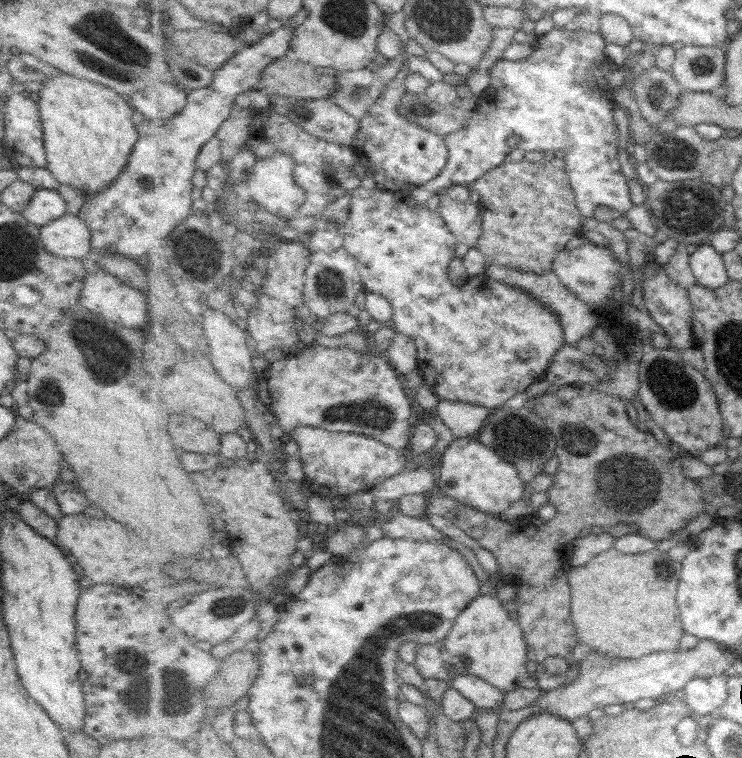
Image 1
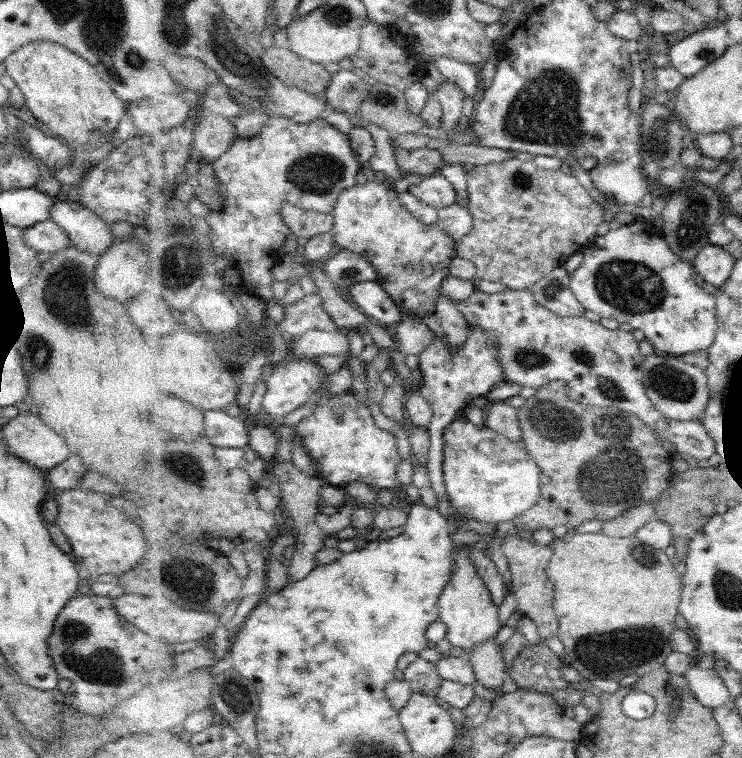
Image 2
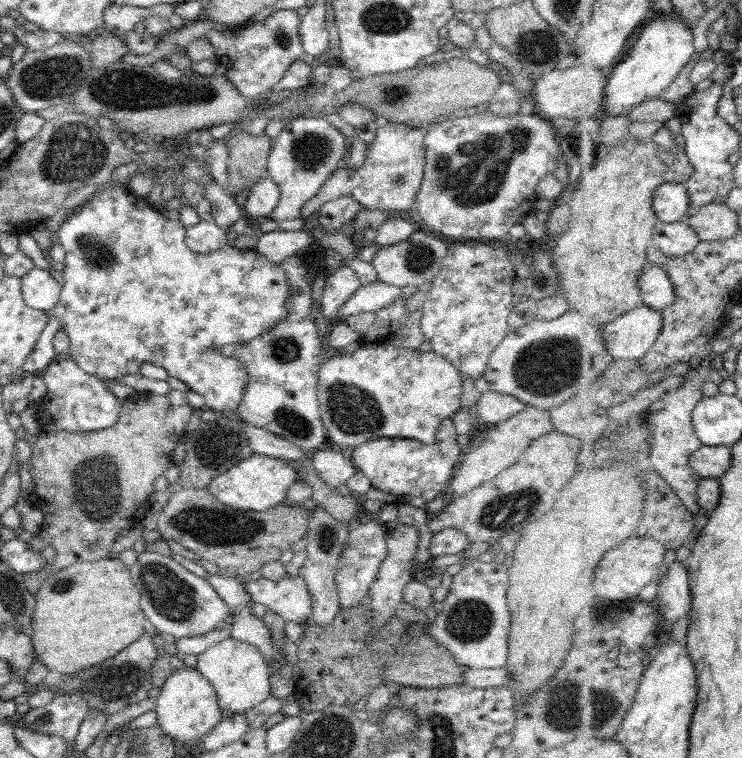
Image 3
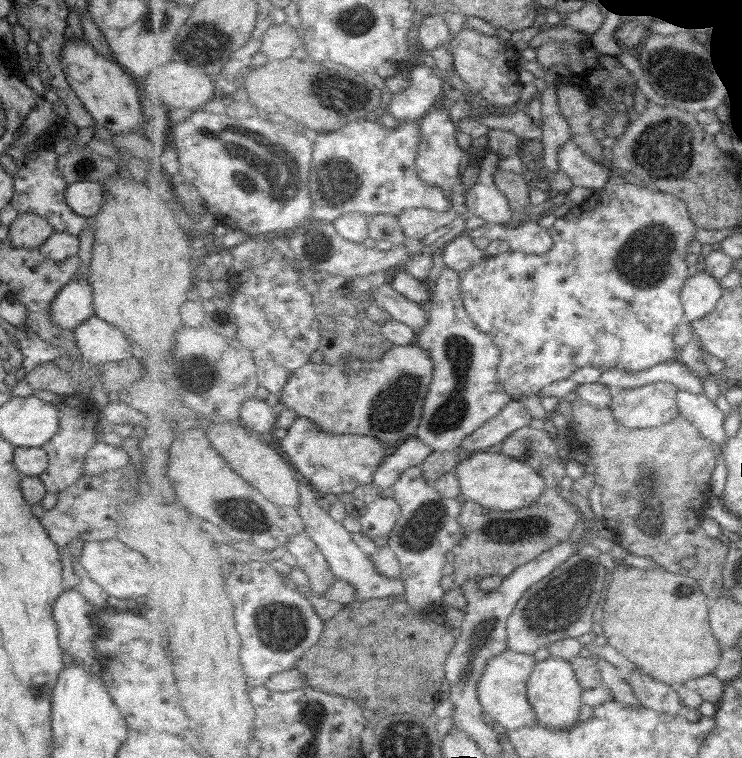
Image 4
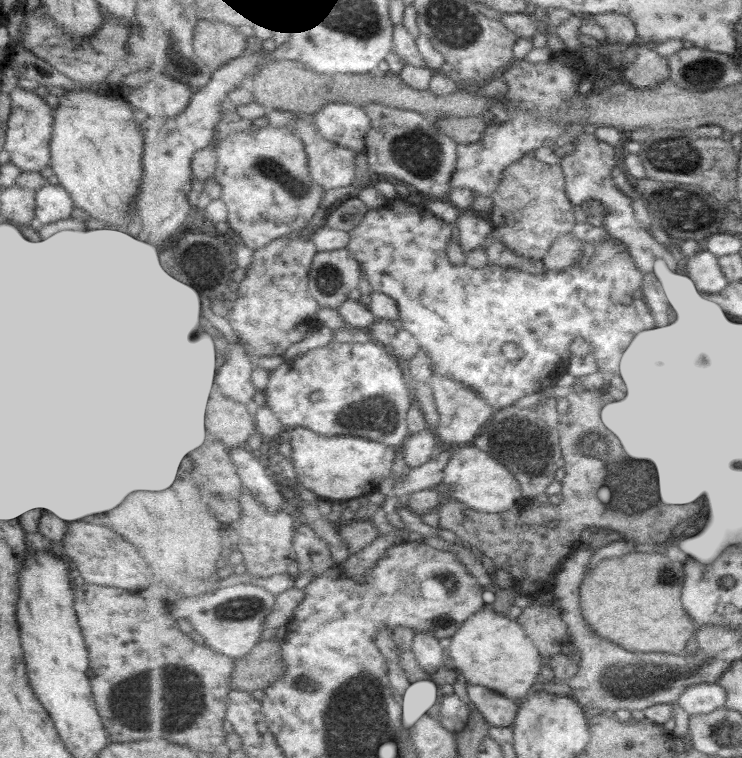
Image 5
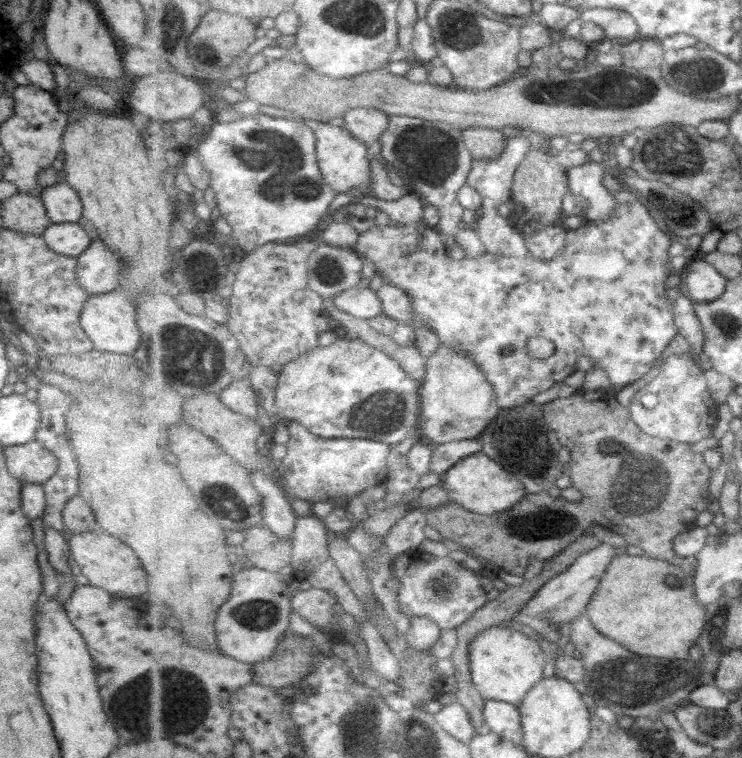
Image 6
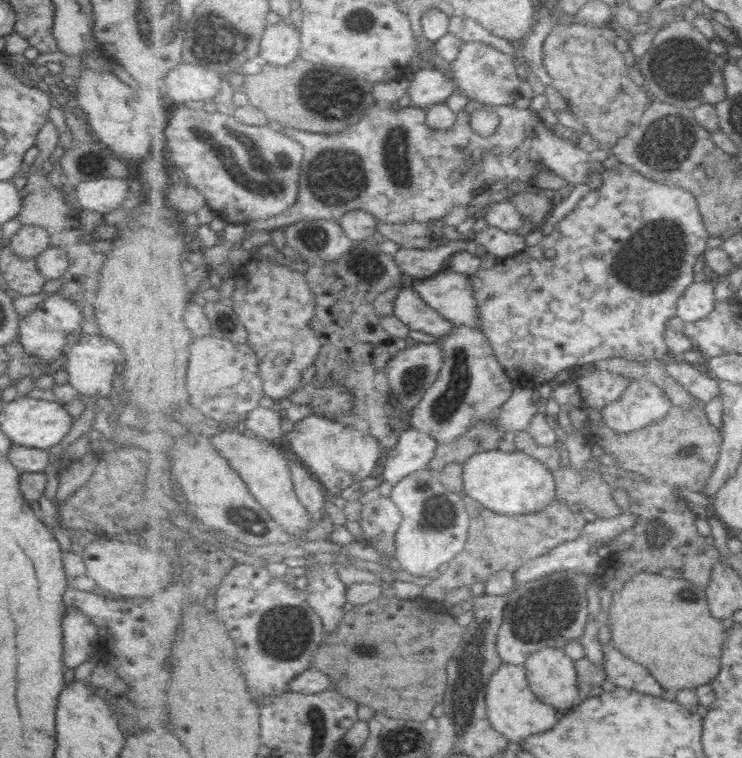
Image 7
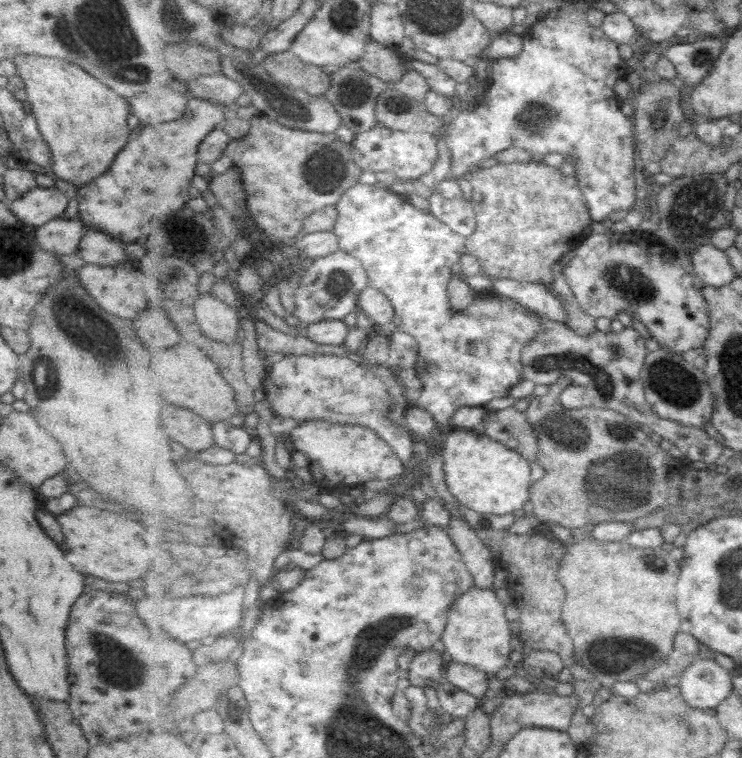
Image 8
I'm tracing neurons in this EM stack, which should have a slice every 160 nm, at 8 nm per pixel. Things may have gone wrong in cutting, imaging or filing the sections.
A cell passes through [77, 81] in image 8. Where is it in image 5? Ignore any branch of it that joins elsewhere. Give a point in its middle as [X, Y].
[96, 149]

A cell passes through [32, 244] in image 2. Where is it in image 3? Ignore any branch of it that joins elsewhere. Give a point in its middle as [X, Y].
[677, 239]

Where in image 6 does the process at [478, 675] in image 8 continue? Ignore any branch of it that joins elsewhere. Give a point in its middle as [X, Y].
[503, 719]

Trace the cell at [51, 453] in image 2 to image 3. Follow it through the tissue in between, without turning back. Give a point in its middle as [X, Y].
[709, 462]

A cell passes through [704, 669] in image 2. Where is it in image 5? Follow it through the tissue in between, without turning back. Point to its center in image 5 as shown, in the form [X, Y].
[700, 699]

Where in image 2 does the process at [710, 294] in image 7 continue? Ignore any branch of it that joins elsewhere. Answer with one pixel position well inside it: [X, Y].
[715, 264]

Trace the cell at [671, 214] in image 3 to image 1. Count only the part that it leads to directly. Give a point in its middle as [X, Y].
[46, 205]

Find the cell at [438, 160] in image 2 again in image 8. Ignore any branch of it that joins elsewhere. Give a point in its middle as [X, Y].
[408, 155]

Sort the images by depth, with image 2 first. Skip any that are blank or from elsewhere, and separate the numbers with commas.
2, 8, 1, 5, 6, 3, 4, 7

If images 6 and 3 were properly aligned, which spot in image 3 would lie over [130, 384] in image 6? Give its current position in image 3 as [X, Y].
[611, 384]

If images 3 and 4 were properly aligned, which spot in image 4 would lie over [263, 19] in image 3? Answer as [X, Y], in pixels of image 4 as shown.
[478, 19]

